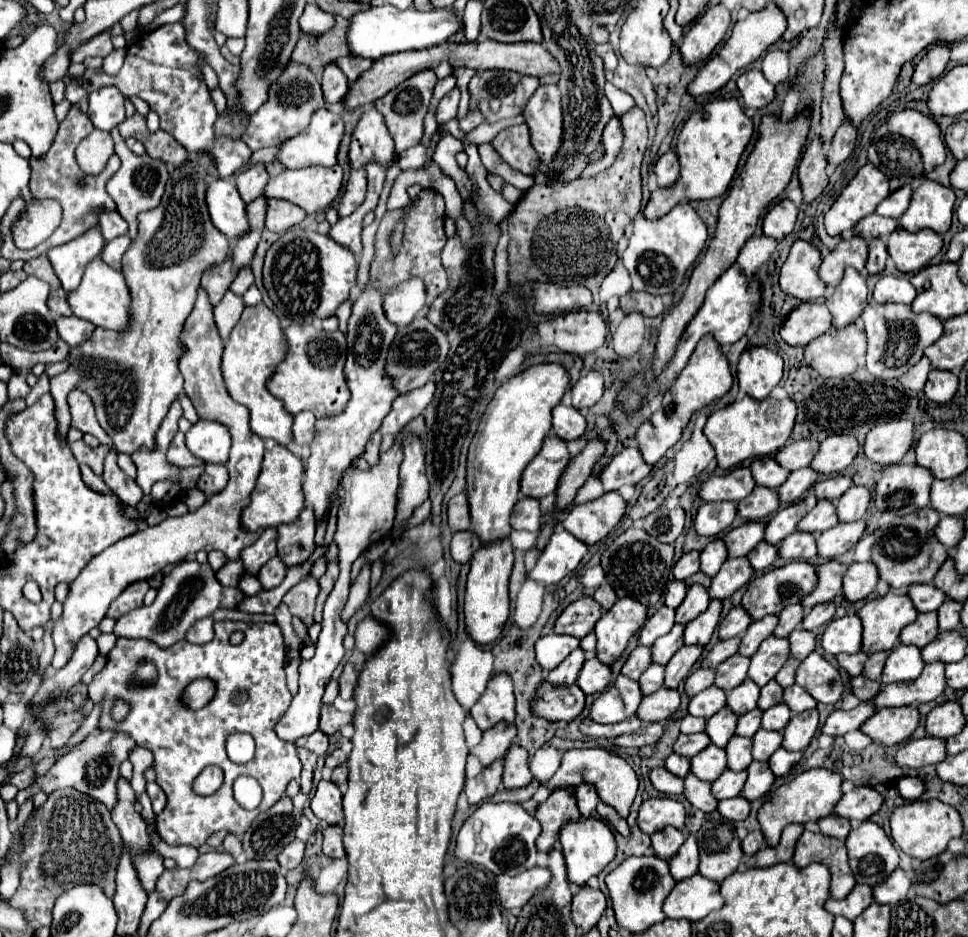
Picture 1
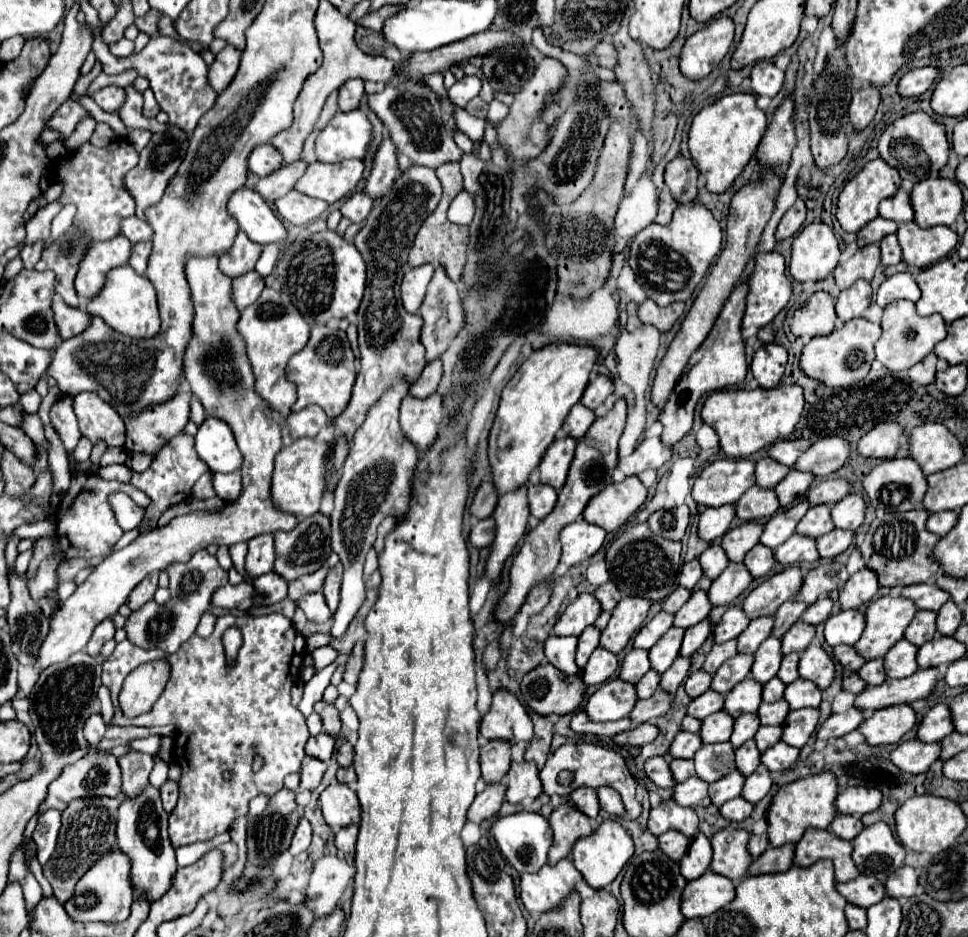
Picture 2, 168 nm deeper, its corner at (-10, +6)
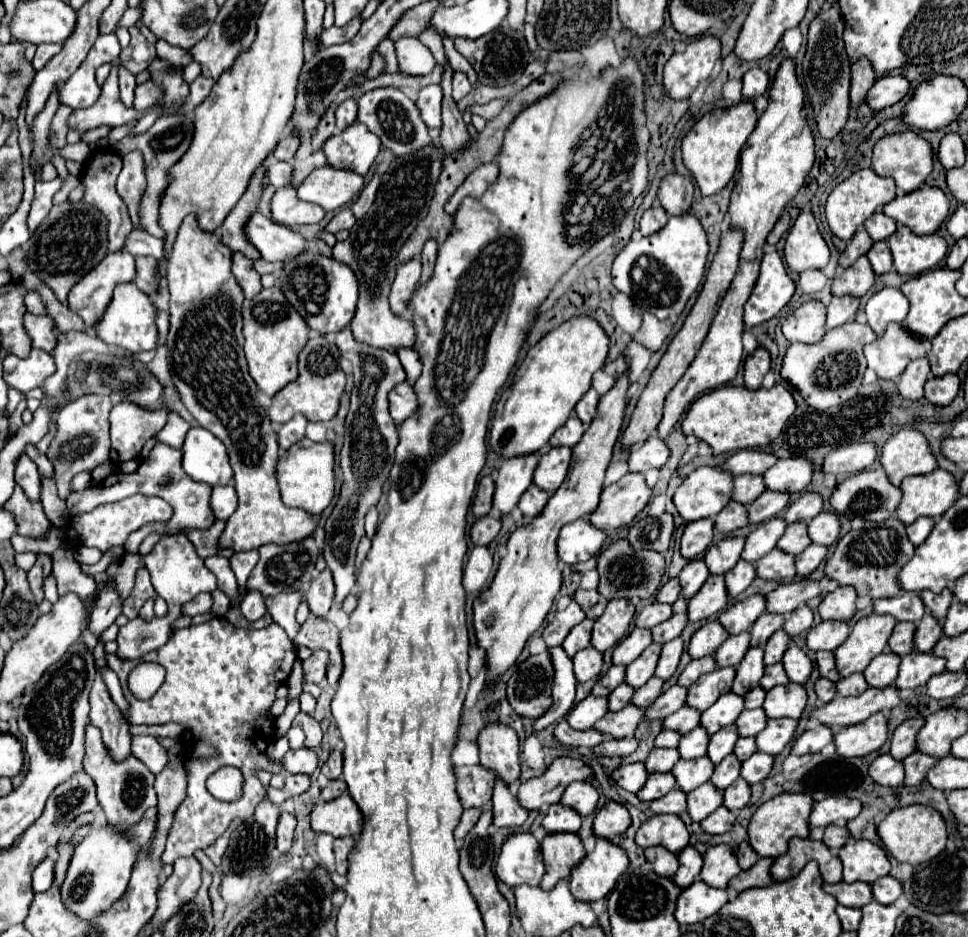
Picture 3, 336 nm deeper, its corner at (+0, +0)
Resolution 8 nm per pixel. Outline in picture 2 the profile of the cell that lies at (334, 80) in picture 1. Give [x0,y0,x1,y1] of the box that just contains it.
[340,80,364,112]

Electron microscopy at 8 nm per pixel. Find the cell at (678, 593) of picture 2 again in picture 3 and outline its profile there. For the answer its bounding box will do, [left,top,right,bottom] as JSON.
[636,602,672,628]

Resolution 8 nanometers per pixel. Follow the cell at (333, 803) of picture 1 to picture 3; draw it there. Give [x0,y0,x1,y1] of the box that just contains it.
[310,794,362,838]

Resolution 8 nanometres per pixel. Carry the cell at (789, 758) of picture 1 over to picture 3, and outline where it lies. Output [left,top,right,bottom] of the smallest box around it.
[742,752,774,784]

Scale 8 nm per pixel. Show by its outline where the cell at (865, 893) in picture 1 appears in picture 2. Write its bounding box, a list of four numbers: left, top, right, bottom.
[836,876,886,902]

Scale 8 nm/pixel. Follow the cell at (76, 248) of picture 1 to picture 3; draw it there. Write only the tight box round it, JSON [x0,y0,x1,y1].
[68,250,134,328]

